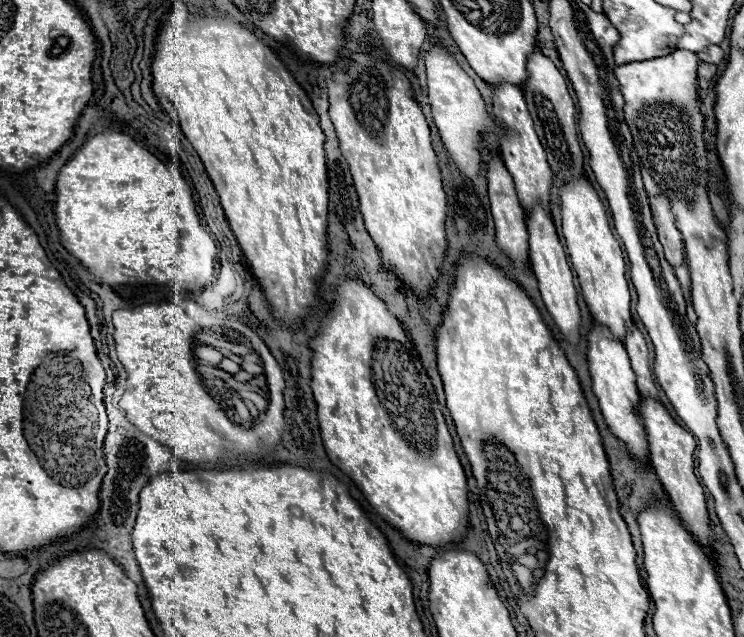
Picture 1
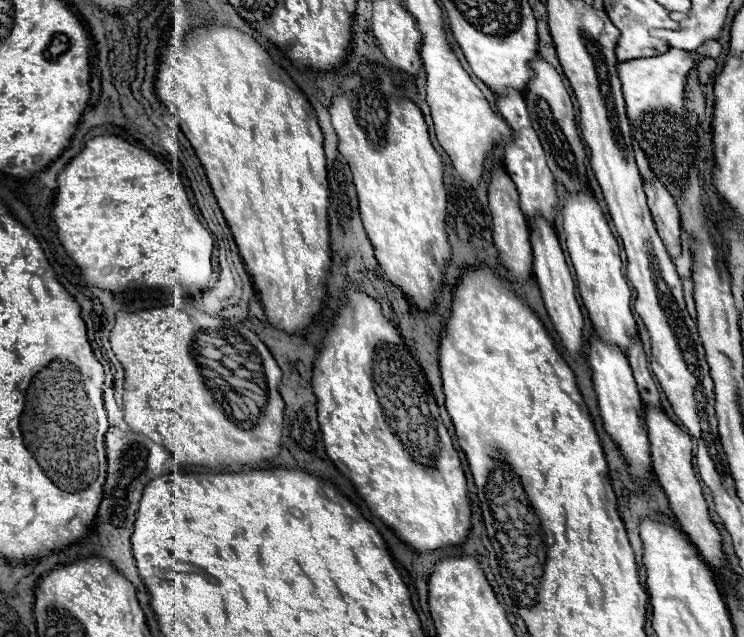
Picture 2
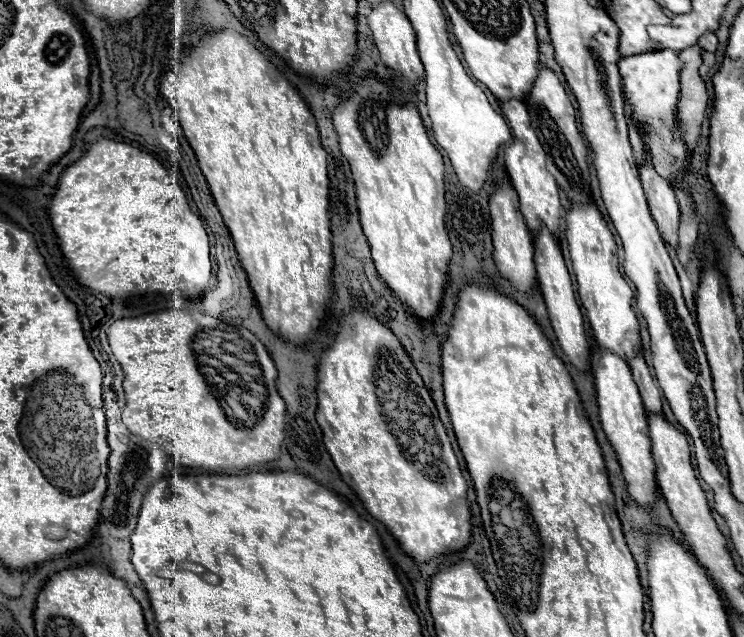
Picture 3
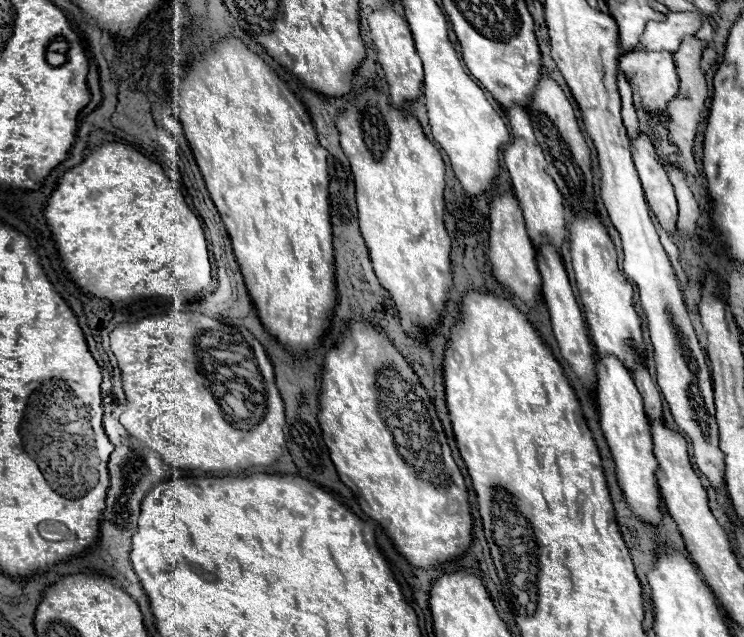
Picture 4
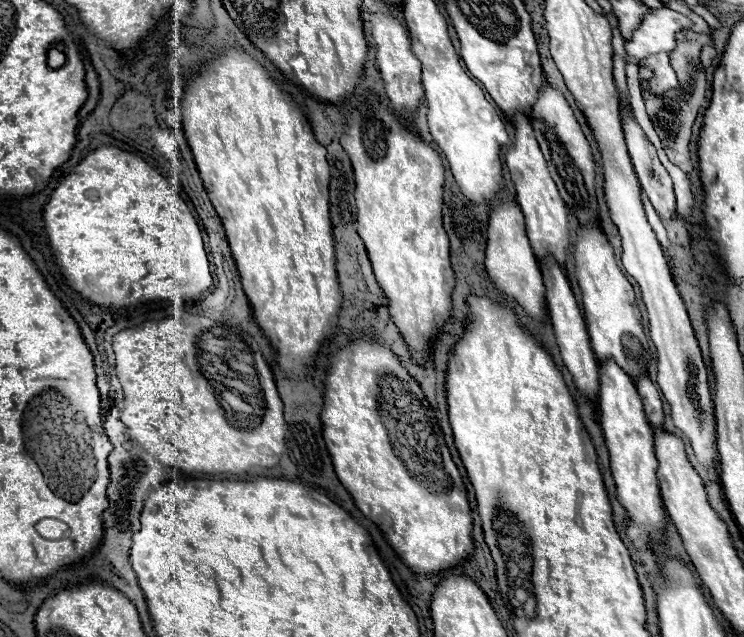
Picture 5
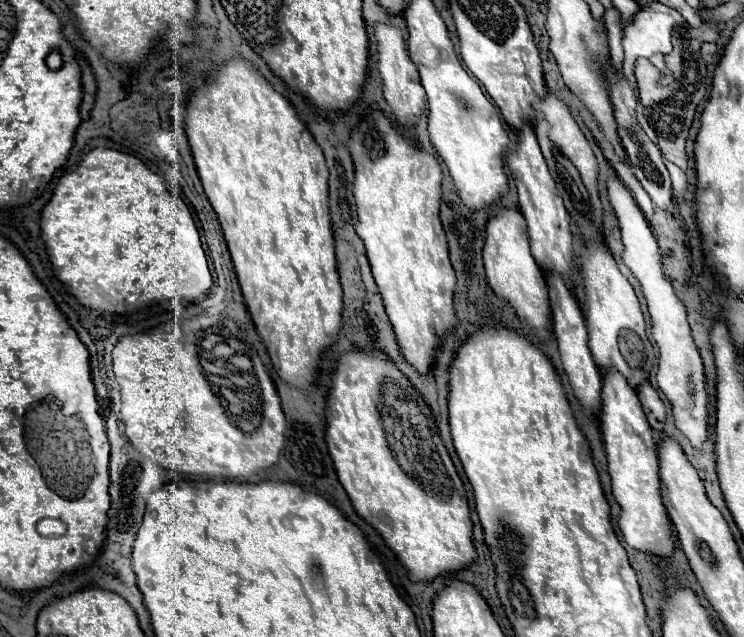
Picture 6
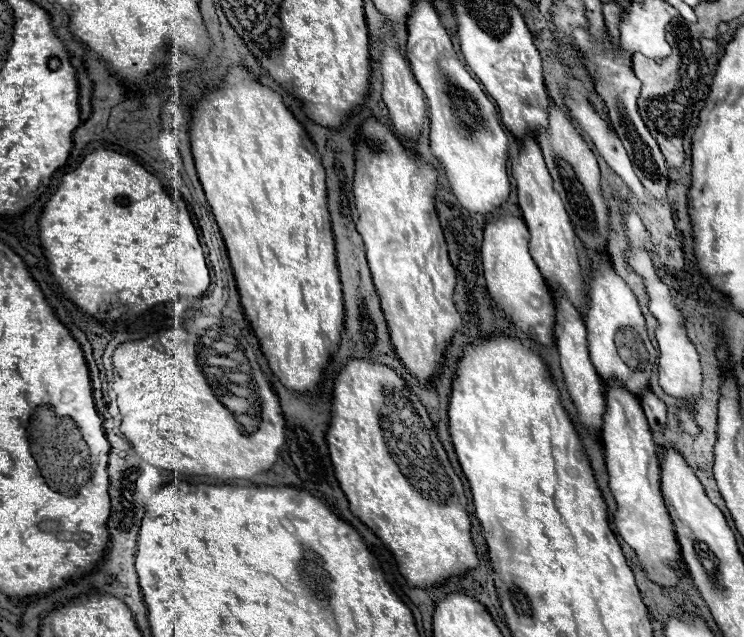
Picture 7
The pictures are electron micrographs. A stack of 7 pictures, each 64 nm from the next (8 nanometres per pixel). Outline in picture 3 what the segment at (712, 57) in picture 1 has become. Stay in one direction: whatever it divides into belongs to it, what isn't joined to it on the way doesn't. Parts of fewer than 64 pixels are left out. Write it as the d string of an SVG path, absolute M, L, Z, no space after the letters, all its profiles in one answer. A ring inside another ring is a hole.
M706 32L706 34L702 34L702 36L698 38L698 44L700 44L700 48L706 50L706 52L716 52L718 40L716 40L714 32Z

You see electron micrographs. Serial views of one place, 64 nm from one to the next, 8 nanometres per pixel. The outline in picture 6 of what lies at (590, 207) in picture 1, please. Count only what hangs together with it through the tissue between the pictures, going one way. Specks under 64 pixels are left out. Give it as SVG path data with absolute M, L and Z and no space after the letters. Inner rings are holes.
M586 244L584 248L586 248L586 252L580 256L582 258L582 282L584 282L584 290L586 290L584 316L586 316L588 346L590 346L592 358L602 372L616 368L628 380L628 384L632 388L638 388L642 382L648 380L648 372L638 370L638 368L630 368L618 350L618 332L624 328L634 330L636 334L646 338L644 316L642 316L640 304L638 304L638 298L636 298L630 282L616 268L614 258L604 244Z

